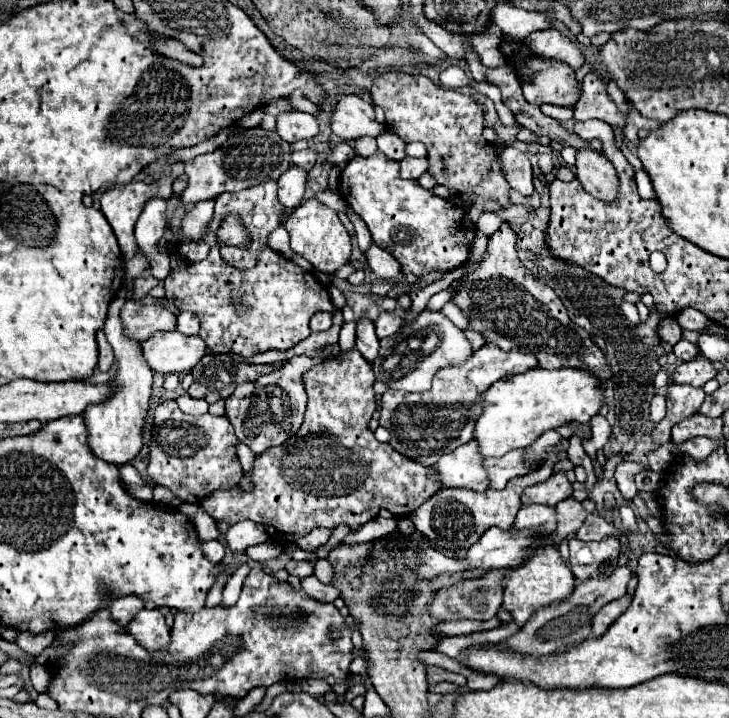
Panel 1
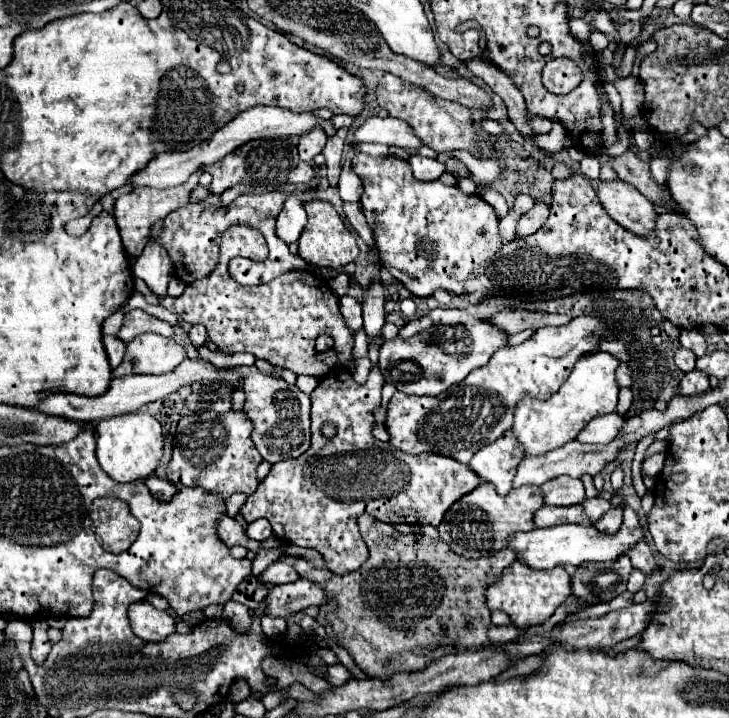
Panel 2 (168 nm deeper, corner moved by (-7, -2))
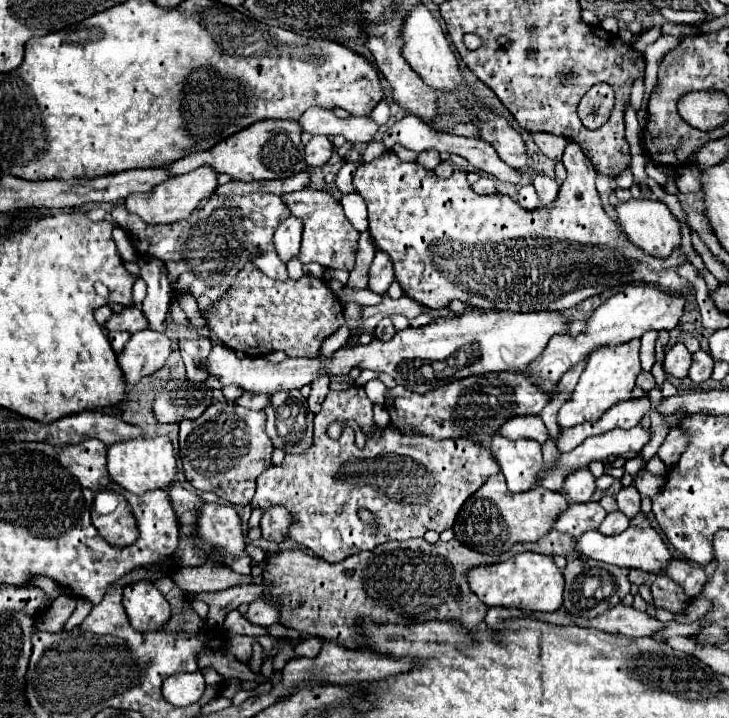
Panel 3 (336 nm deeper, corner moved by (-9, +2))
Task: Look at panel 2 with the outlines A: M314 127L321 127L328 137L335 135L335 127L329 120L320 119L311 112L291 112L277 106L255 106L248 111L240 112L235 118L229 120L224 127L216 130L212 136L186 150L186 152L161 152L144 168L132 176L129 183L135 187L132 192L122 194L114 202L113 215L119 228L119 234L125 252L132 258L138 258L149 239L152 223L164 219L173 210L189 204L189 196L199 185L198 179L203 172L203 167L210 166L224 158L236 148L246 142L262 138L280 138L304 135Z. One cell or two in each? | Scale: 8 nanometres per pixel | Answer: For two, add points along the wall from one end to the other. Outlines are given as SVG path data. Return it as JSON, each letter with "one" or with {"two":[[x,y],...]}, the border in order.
{"A":{"two":[[202,169],[196,169],[183,182],[169,187],[139,186],[135,188]]}}

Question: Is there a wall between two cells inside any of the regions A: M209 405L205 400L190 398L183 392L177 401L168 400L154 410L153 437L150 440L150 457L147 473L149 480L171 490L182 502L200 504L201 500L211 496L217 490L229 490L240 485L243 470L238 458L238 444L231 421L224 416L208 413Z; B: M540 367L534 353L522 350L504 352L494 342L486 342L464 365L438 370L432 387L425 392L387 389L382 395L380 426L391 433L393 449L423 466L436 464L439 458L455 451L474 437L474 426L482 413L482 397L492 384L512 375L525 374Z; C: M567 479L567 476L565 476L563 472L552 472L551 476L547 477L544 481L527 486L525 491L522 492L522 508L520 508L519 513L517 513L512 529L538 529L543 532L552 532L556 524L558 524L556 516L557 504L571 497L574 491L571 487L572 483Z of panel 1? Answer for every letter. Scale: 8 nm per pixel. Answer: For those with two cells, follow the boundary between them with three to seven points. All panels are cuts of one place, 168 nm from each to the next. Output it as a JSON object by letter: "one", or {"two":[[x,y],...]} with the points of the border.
{"A":{"two":[[176,401],[176,404],[185,413],[207,413]]},"B":"one","C":{"two":[[522,505],[541,503],[555,507]]}}

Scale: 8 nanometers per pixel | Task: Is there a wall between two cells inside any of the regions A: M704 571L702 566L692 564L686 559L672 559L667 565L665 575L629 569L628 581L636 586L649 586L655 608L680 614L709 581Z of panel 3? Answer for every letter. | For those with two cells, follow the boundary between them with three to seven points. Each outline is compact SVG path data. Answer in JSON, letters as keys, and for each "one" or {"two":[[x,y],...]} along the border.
{"A":{"two":[[664,575],[668,575],[691,598]]}}

